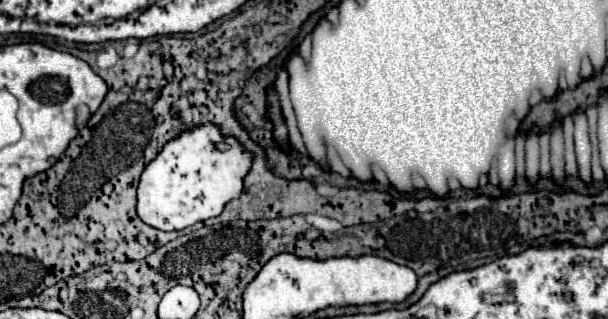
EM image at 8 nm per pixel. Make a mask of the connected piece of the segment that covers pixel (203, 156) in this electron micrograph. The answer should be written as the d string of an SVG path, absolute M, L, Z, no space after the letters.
M202 123L188 131L182 131L178 137L170 139L164 145L164 149L144 167L138 183L136 213L146 225L160 231L180 231L198 221L218 217L224 211L226 203L230 203L232 199L238 199L244 193L242 179L250 173L252 159L254 155L246 151L236 137L224 135L216 123Z

